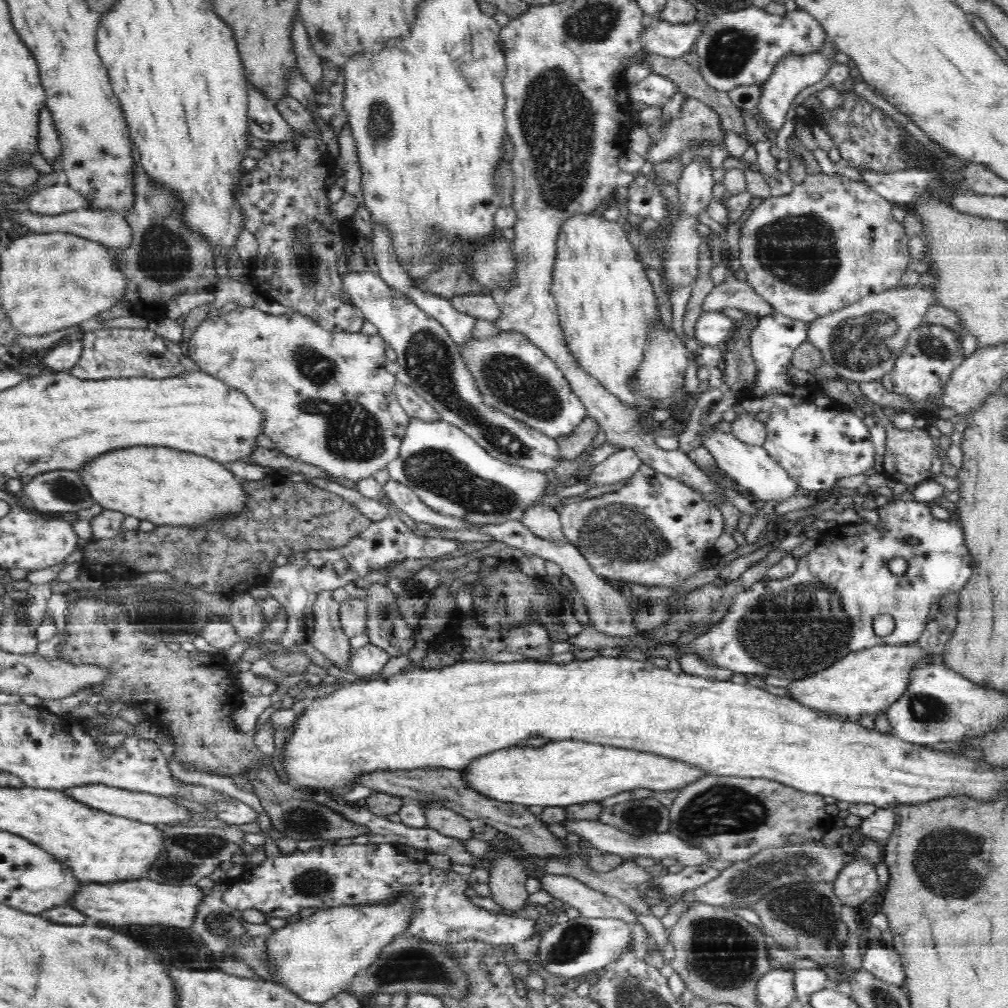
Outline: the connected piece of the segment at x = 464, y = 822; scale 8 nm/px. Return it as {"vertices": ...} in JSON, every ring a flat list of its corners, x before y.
{"vertices":[[449,809,426,810,427,828,457,840,474,840,476,823]]}

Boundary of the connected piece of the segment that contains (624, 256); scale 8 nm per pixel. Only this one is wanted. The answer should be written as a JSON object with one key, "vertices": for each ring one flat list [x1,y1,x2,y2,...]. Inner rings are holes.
{"vertices":[[578,213,564,218,558,228,554,262,550,266,550,293,556,301,566,345,578,359,580,366,630,407,642,407,648,411,653,406,635,398,624,383,643,360,644,350,647,348,648,326,655,318,658,300,651,280,646,275,646,265,638,260,638,253,628,240,622,225,622,219,606,218,602,213]]}

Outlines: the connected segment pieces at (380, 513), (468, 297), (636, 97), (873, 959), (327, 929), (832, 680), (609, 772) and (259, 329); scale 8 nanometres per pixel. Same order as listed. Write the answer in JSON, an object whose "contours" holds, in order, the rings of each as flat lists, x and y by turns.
{"contours":[[[311,479,311,484,315,484,314,486,322,490,327,490,336,496,340,496,342,499,346,499,350,503,350,506,358,509,360,513,368,517,371,521,382,520,391,514,391,511,388,511,378,499,367,498,358,494,354,489,344,488,336,485,336,483,326,482,322,479]],[[488,293,460,294,448,299,456,311,476,320,488,320,492,324,499,315,499,305]],[[656,73,636,82,626,83,627,94,632,102,644,102,647,105,662,107,678,91,676,85,666,77]],[[868,946,862,956,863,969,876,978,893,985,901,985,905,980,902,958,890,947]],[[402,884,395,887,386,898,376,902,347,903,318,909,312,915,278,929,270,938,268,949,277,964,279,980,300,998,320,1006,338,994,340,988,352,980,359,970,376,962,382,949,390,946,398,937,407,935,408,928,417,914,417,902,420,900,421,893,417,890,417,885]],[[918,641,894,645,880,644,850,653,822,672,793,681,788,689,792,699,806,706,828,710,858,721,862,714,873,716,876,712,885,712,906,692,910,681,914,680,913,674,921,669,922,665,942,663,944,655,922,648]],[[574,739,550,741,546,746,535,749,509,747,486,755,472,762,468,767,469,773,465,777,469,780,469,785,482,794,506,803,520,803,527,807,541,806,543,808,599,804,602,800,612,798,614,795,640,789,650,790,652,793,680,793,681,790,689,788,690,785,696,784,703,778,718,775,692,762,682,762,681,759,670,758,664,754]],[[253,306,238,307,237,309,226,312,225,316,220,320,211,320,206,318,197,324,194,333,189,338,188,358,192,359,201,372,215,376,221,382,228,384,242,393,246,394,255,406,265,410,268,414,268,422,265,424,265,436,268,436,274,444,275,450,285,456,306,462,310,465,318,466,332,475,338,477,351,478,358,481,364,477,370,477,377,471,384,469,399,454,403,438,405,437,408,425,411,423,406,418,406,413,402,412,402,408,398,405,394,397,394,386,397,384,397,377,392,375,386,364,389,363,386,352,394,349,390,342,376,334,368,336,368,334,350,334,350,333,330,333,320,324,305,314,299,312,290,312,285,314,269,314,260,311]]]}

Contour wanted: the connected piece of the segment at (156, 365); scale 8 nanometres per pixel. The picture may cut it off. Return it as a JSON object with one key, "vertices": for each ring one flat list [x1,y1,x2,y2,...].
{"vertices":[[101,329,81,333,83,353,69,374,88,381,124,380,146,377,154,380,186,373,176,354,168,350,164,338,149,329]]}

